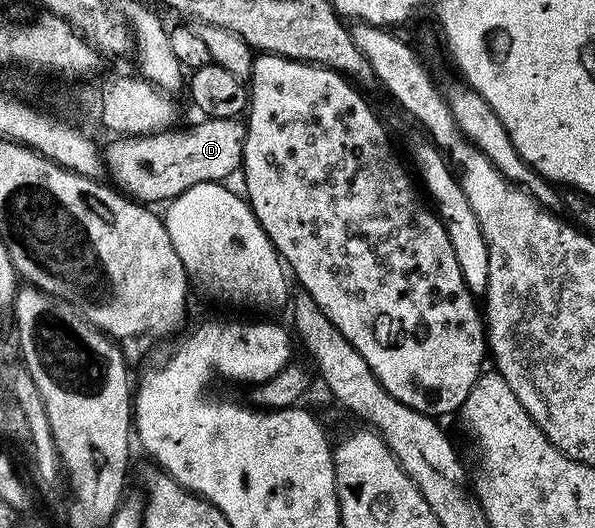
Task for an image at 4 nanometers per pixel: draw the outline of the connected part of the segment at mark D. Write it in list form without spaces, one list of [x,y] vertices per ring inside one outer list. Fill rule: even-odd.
[[[219,115],[200,121],[184,132],[168,130],[151,132],[147,136],[120,135],[112,139],[115,141],[102,149],[106,175],[115,179],[116,189],[147,206],[155,206],[158,200],[175,200],[189,190],[189,186],[226,181],[226,176],[240,171],[247,125],[242,119],[221,118]]]

